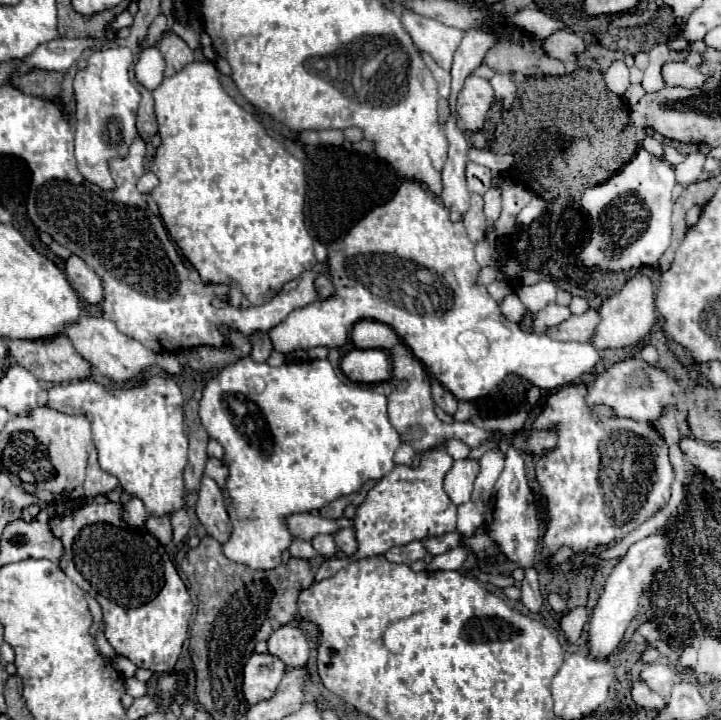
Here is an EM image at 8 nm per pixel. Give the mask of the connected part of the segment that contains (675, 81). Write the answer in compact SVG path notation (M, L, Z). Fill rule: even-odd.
M669 60L661 68L661 76L667 86L683 86L683 88L695 88L705 82L705 76L697 72L697 68L687 66L679 60Z

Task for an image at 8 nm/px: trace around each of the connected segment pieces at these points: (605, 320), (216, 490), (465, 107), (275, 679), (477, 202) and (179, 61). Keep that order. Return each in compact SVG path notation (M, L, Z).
M633 276L631 280L627 280L627 284L623 286L623 290L615 296L611 296L609 300L605 300L599 308L599 324L595 328L595 334L591 336L591 344L595 344L597 348L611 348L611 350L619 350L619 348L627 348L637 344L639 340L643 340L651 326L655 324L655 298L653 298L653 284L647 276Z
M203 476L203 480L201 480L197 516L199 516L201 524L207 528L209 536L213 536L221 544L225 540L229 540L231 520L229 520L229 514L223 504L223 494L221 494L221 488L217 486L217 482L211 480L209 476Z
M471 74L465 82L465 88L461 90L459 104L457 104L463 130L471 130L471 132L483 130L485 118L493 100L495 100L495 94L489 80Z
M253 654L243 668L243 692L249 704L257 704L275 694L285 664L281 658L271 654Z
M471 194L471 206L463 216L467 234L471 242L479 242L487 234L487 218L483 214L483 198L479 194Z
M165 32L161 36L159 42L159 50L163 52L165 60L167 60L167 70L165 76L171 76L175 72L179 72L183 66L187 66L189 62L193 62L193 50L187 46L187 42L183 42L177 34L173 32Z

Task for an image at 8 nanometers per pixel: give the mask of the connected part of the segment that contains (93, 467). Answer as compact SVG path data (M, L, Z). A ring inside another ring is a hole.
M91 448L87 478L85 478L85 484L83 484L85 486L85 496L95 498L99 494L109 494L117 484L119 484L119 480L113 474L101 470L101 466L97 464L97 450Z

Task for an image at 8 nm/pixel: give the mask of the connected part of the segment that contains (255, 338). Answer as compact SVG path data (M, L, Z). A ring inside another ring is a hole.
M257 332L257 334L251 336L251 342L253 342L251 358L253 358L255 362L265 362L265 360L269 358L271 350L273 350L273 348L271 348L271 340L269 340L269 336L263 334L263 332Z

